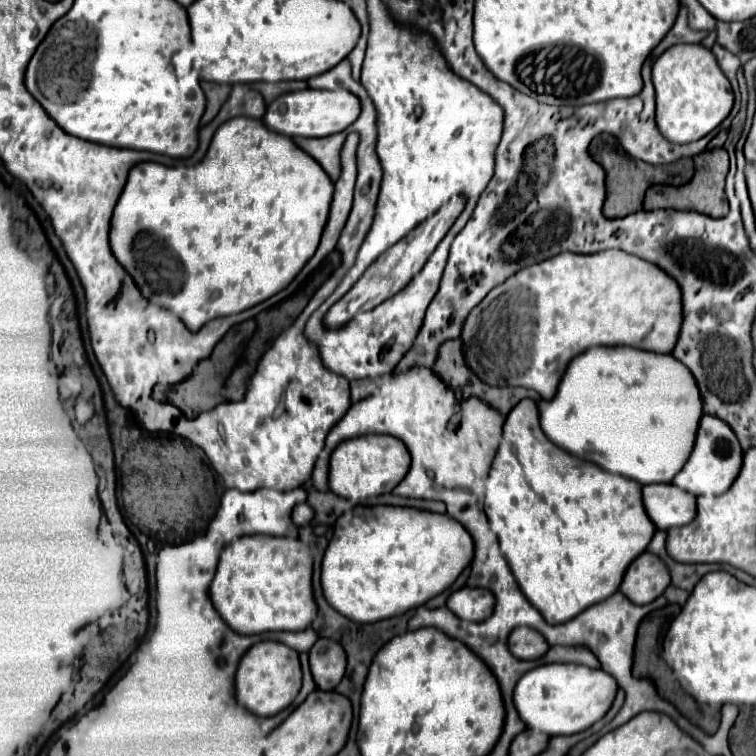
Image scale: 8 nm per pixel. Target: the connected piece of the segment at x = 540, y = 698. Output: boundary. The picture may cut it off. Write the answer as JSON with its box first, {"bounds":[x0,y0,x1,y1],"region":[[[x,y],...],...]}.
{"bounds":[514,664,618,736],"region":[[[542,664],[526,672],[514,688],[514,704],[528,728],[538,728],[550,736],[576,734],[598,722],[612,706],[618,682],[602,668],[582,664]]]}

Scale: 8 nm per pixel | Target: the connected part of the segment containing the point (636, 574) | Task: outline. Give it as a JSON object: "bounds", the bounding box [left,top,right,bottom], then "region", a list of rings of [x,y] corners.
{"bounds":[620,552,670,604],"region":[[[644,552],[626,570],[620,592],[626,592],[634,604],[650,604],[664,594],[668,584],[670,574],[666,564],[656,554]]]}

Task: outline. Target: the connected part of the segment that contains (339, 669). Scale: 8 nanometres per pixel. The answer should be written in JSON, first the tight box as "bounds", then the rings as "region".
{"bounds":[310,638,346,690],"region":[[[320,638],[310,650],[310,670],[320,690],[334,690],[346,672],[346,652],[340,642]]]}

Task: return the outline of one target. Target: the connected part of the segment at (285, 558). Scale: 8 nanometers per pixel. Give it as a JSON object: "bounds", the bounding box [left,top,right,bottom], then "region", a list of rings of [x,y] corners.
{"bounds":[210,536,318,634],"region":[[[242,536],[230,542],[216,570],[216,576],[210,586],[210,596],[214,608],[222,612],[222,618],[238,634],[260,634],[272,630],[302,630],[312,624],[318,614],[318,606],[312,590],[312,554],[310,548],[298,538],[278,538],[278,536]]]}

